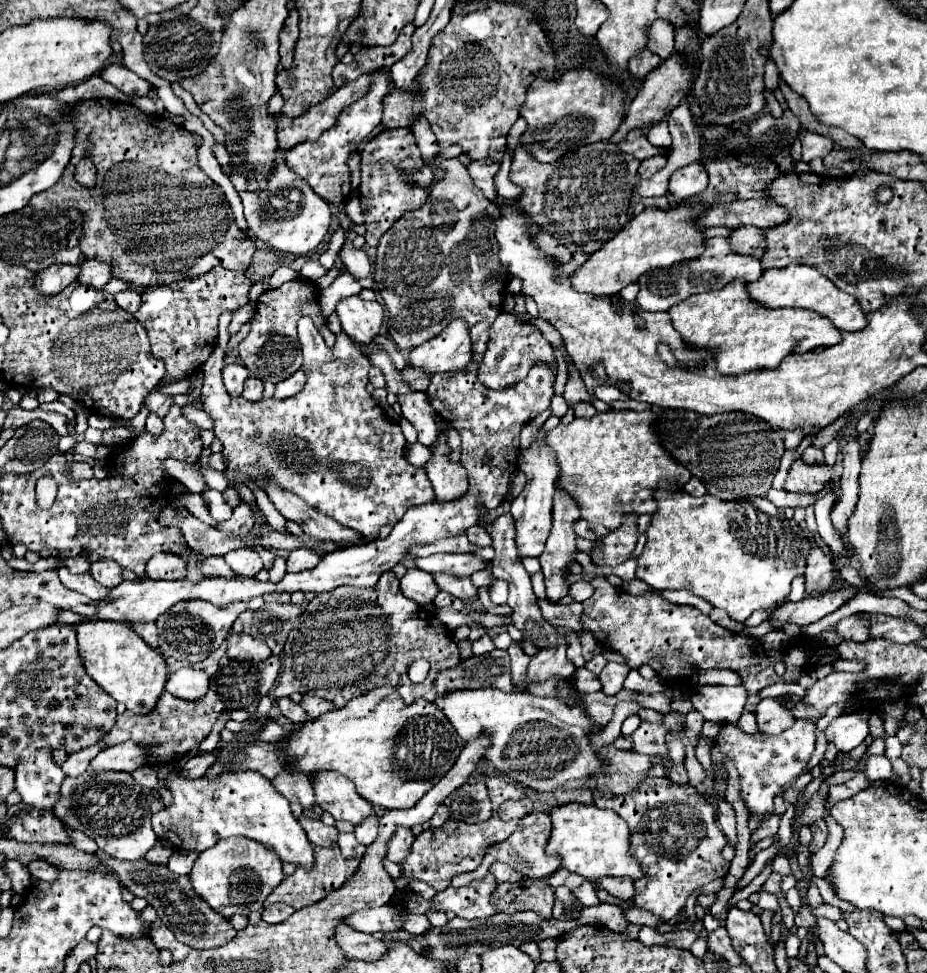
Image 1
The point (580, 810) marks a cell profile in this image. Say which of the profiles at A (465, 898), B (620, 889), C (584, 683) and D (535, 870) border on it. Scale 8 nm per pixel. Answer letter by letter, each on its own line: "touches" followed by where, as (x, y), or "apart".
A: apart
B: touches (613, 876)
C: apart
D: touches (547, 841)

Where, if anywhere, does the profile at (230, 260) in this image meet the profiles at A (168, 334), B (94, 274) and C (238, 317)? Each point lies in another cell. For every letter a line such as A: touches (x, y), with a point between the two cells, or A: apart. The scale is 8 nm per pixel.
A: touches (197, 276)
B: touches (102, 262)
C: apart

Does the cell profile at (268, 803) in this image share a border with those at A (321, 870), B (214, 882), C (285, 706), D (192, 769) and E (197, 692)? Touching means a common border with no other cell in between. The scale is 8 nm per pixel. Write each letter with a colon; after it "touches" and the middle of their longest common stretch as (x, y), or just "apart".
A: touches (313, 862)
B: touches (241, 836)
C: apart
D: touches (187, 778)
E: apart

